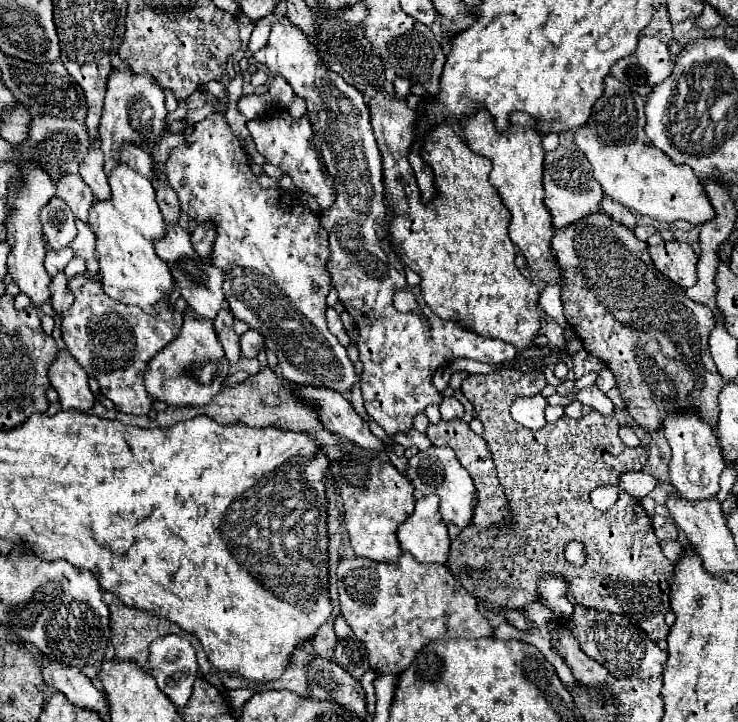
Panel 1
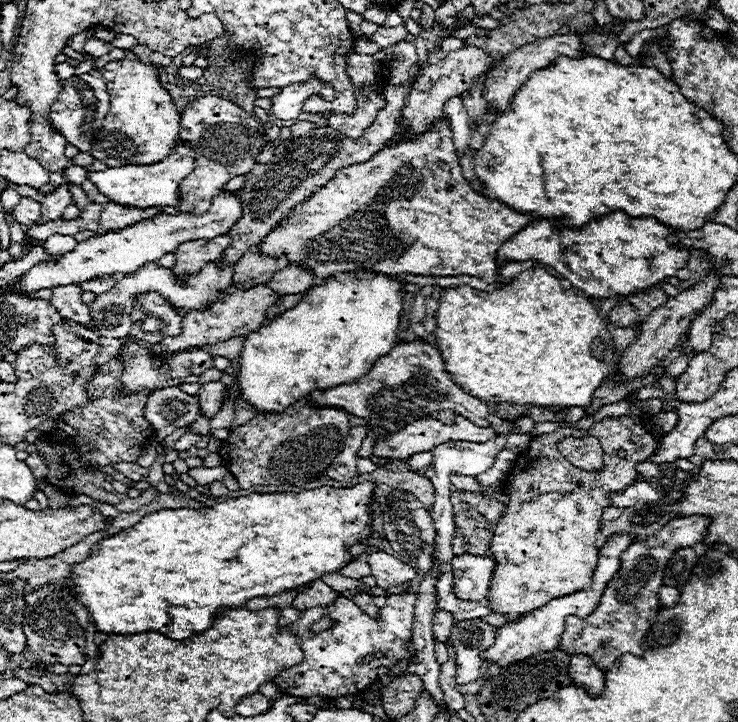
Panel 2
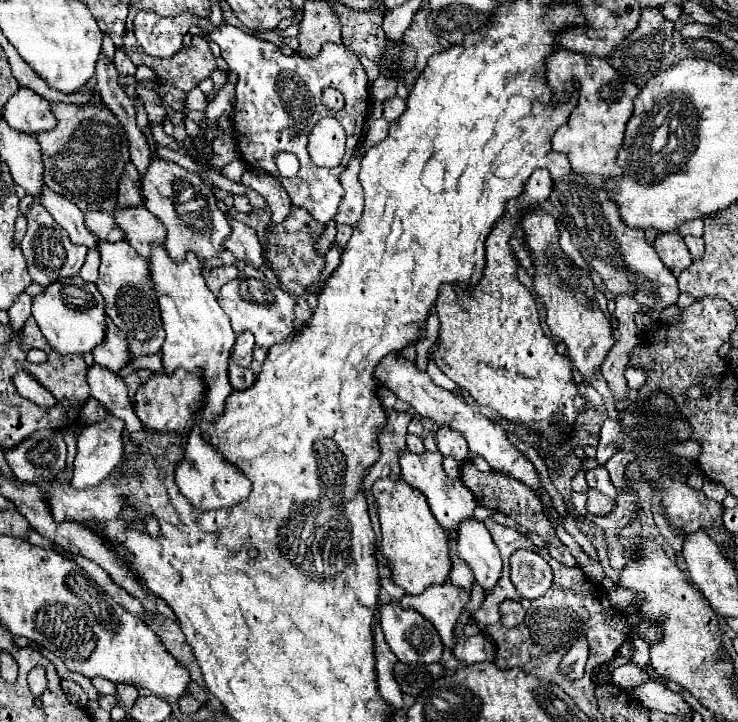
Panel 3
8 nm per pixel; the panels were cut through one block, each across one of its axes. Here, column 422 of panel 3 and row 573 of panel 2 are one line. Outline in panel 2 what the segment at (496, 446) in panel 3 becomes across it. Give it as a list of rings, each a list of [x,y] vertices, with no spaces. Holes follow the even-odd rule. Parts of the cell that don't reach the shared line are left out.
[[[386,552],[370,554],[368,564],[372,568],[372,576],[376,578],[378,586],[382,586],[382,588],[400,586],[400,584],[410,582],[410,580],[414,580],[418,576],[416,570],[410,564],[394,558],[394,556],[386,554]]]

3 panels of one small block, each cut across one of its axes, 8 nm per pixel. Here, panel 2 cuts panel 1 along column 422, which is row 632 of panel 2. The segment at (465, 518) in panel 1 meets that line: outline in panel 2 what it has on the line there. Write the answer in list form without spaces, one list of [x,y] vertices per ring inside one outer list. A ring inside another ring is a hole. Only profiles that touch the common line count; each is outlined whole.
[[[480,618],[460,620],[454,624],[448,642],[456,650],[456,684],[468,684],[482,678],[494,664],[492,660],[482,660],[480,654],[492,646],[496,630],[496,626],[490,626]]]

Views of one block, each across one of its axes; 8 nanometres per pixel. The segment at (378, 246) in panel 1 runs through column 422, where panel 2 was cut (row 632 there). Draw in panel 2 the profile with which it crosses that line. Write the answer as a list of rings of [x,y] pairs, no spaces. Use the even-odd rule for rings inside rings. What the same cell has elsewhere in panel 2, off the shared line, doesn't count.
[[[412,592],[394,594],[388,598],[388,604],[380,608],[382,620],[372,620],[368,614],[364,614],[352,600],[338,598],[328,608],[308,608],[306,614],[300,616],[300,642],[304,650],[304,662],[300,666],[282,670],[280,676],[274,678],[274,684],[280,688],[280,692],[290,696],[322,696],[328,700],[336,700],[344,694],[356,694],[364,690],[368,684],[372,684],[378,676],[380,666],[392,666],[398,660],[406,658],[404,644],[412,638],[412,622],[414,622],[414,604],[416,596]],[[330,616],[338,622],[336,628],[314,634],[308,628],[320,618]],[[382,652],[382,658],[364,662],[366,654]]]

